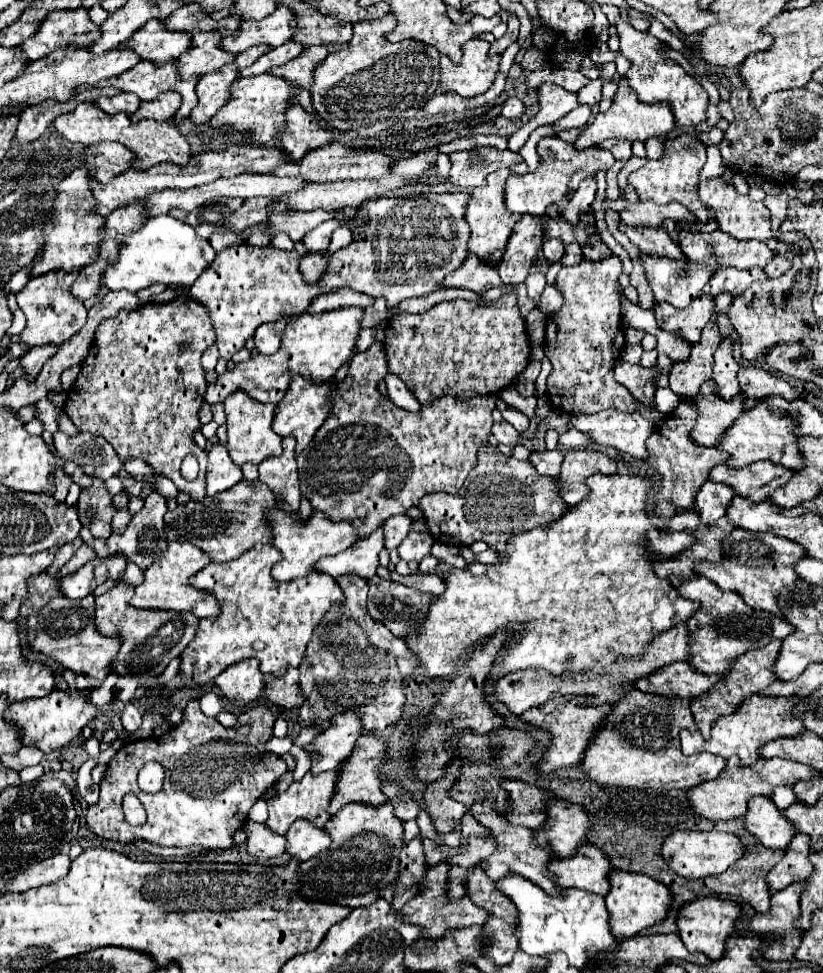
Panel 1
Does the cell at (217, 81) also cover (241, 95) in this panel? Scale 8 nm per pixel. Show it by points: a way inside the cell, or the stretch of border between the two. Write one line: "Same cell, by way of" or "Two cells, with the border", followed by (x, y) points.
Two cells, with the border (209, 123), (209, 121), (230, 101), (231, 87), (233, 87), (234, 82), (237, 79), (239, 79), (239, 77)

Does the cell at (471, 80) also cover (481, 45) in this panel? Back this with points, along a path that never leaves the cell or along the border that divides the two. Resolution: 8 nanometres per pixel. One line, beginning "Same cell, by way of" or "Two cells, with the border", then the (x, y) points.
Same cell, by way of (473, 71)

